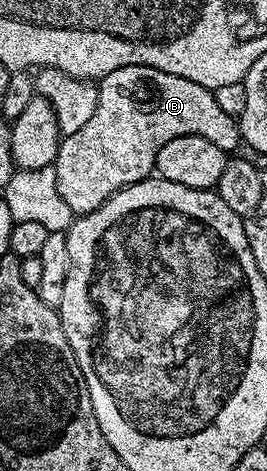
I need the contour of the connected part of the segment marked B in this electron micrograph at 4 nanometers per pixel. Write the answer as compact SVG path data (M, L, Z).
M125 65L98 80L99 96L93 117L77 133L62 136L53 164L57 193L76 215L88 215L110 195L140 183L155 170L161 145L173 137L196 135L213 141L217 149L235 153L241 147L238 118L217 105L212 88L161 73L145 65Z

